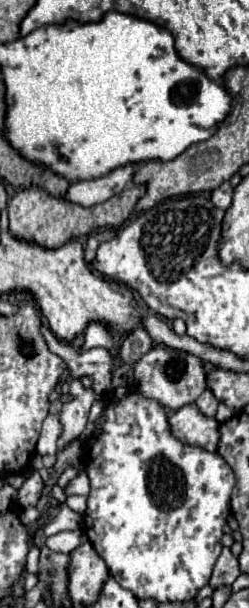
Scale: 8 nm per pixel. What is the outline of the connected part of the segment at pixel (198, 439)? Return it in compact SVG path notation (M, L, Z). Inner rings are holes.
M194 403L170 415L170 425L174 429L174 437L178 437L180 441L186 441L188 445L198 445L206 451L218 449L220 423L214 417L206 417L204 413L200 413Z

